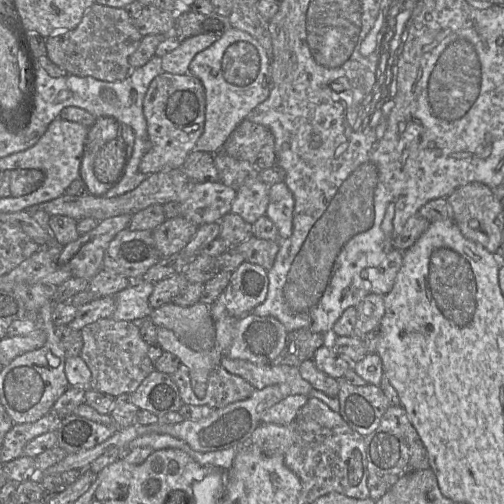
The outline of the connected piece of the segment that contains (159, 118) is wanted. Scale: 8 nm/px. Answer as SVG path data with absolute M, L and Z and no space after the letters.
M161 73L150 83L143 101L143 113L151 142L150 150L142 157L139 171L145 175L182 168L186 158L195 150L196 143L204 130L206 93L201 81L187 73L176 75Z

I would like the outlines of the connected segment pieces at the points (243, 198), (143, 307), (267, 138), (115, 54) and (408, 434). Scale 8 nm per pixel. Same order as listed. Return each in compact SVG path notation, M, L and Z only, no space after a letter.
M259 173L247 177L236 193L231 212L253 224L263 215L269 204L270 185L259 178Z
M133 280L127 288L114 295L116 307L111 318L130 322L149 318L152 312L149 297L153 288L153 283Z
M247 118L232 132L221 151L250 163L255 172L271 168L277 161L271 130Z
M94 2L74 29L45 38L45 44L47 57L67 73L114 82L123 80L130 74L129 57L138 48L142 38L134 25L134 19L124 8Z
M391 406L384 412L378 427L364 437L368 468L367 485L372 500L380 499L401 477L429 468L427 451L418 433L401 406Z

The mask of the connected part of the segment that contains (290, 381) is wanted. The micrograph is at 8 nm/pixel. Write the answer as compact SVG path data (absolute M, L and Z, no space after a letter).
M227 356L222 358L221 366L229 373L243 378L255 390L278 385L285 397L304 395L311 398L309 394L313 387L300 376L298 367L272 363L256 364Z

